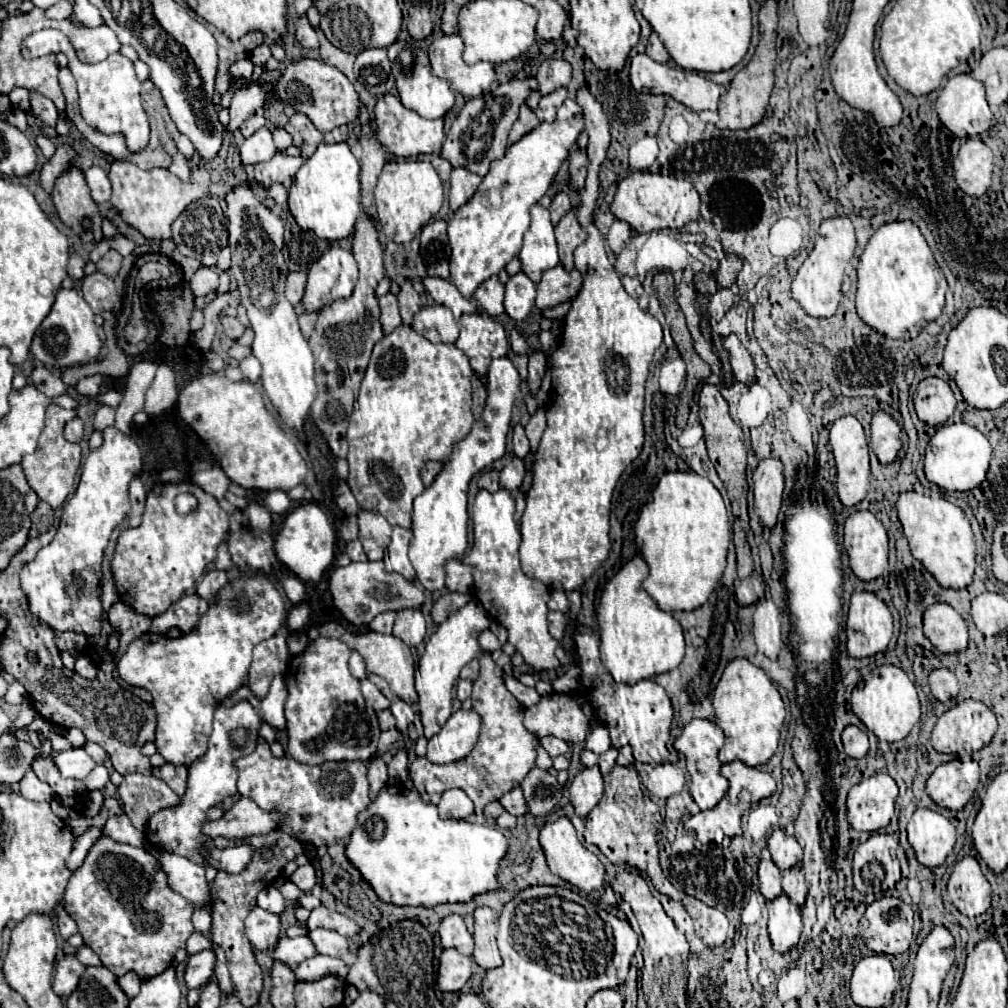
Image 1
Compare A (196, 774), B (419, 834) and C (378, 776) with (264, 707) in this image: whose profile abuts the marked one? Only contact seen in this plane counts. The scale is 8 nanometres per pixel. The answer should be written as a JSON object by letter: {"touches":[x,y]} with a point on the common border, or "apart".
{"A":{"touches":[250,704]},"B":"apart","C":"apart"}

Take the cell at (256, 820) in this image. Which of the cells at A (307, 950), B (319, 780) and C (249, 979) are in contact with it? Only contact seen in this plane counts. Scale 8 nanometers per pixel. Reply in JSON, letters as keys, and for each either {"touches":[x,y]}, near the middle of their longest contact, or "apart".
{"A":"apart","B":{"touches":[265,810]},"C":{"touches":[260,834]}}

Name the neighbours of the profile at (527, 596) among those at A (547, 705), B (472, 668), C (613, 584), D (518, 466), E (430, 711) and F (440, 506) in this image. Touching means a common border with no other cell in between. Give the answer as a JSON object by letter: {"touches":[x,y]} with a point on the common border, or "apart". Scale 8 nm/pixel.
{"A":"apart","B":"apart","C":"apart","D":{"touches":[507,490]},"E":{"touches":[483,607]},"F":{"touches":[469,528]}}

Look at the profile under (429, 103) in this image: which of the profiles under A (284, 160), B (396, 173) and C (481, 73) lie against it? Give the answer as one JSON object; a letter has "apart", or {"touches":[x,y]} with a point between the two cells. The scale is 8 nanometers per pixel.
{"A":"apart","B":"apart","C":{"touches":[435,76]}}

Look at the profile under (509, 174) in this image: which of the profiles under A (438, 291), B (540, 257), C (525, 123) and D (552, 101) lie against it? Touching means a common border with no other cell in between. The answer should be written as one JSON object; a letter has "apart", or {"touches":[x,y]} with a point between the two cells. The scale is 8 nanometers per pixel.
{"A":{"touches":[459,290]},"B":{"touches":[527,228]},"C":{"touches":[524,134]},"D":{"touches":[555,112]}}

